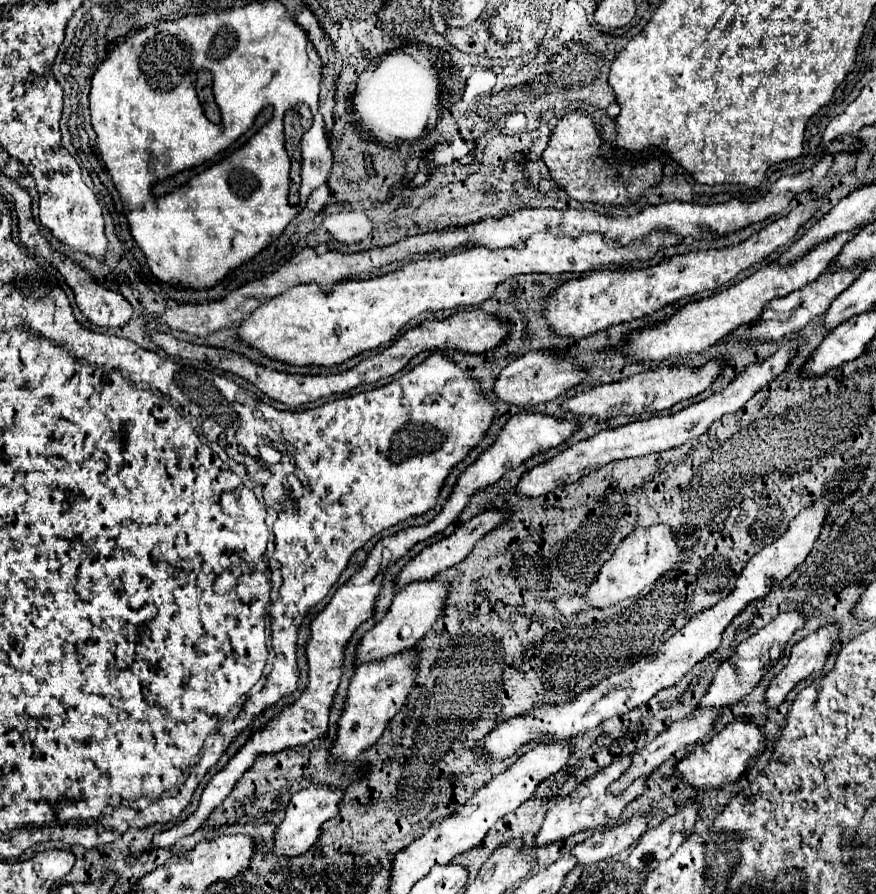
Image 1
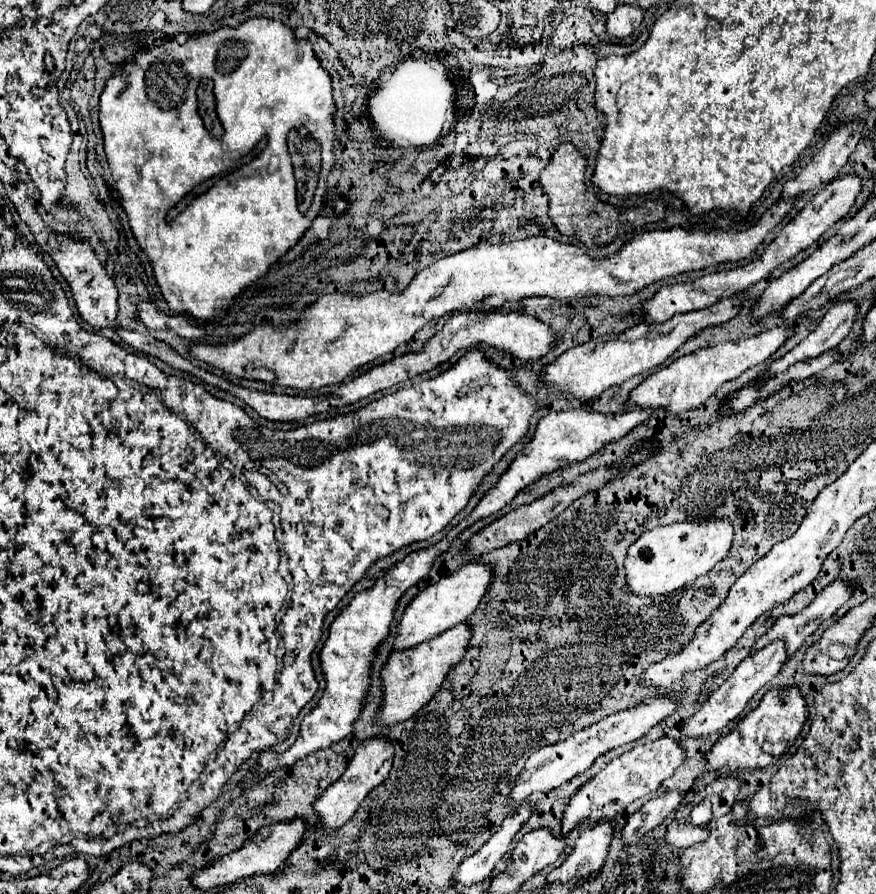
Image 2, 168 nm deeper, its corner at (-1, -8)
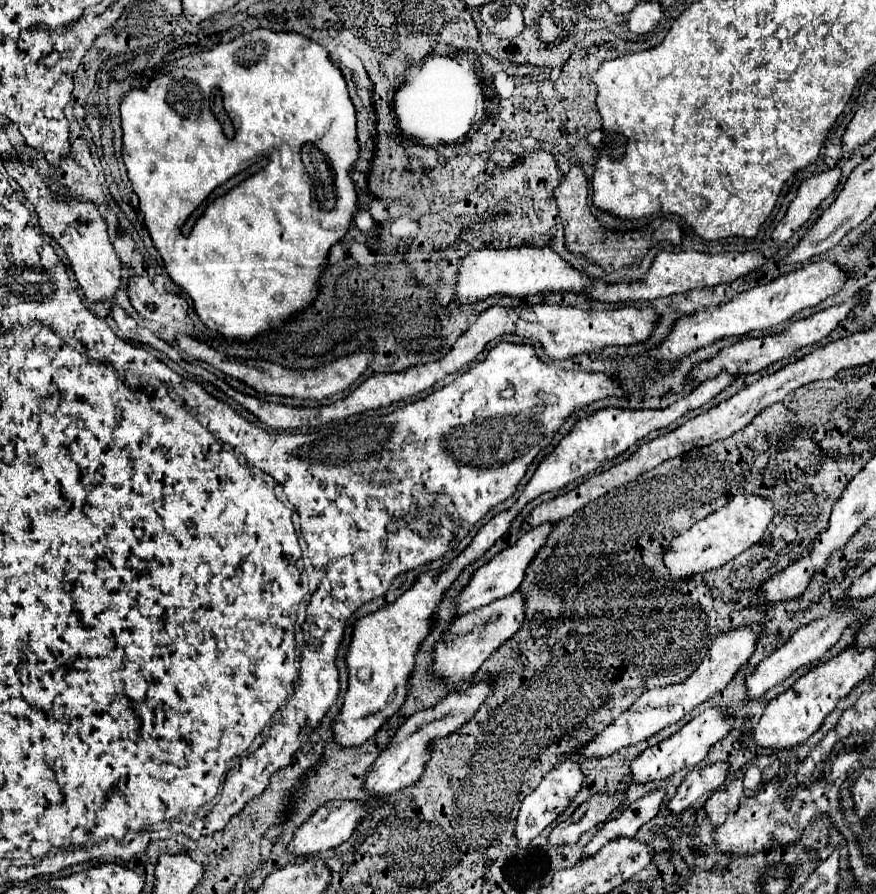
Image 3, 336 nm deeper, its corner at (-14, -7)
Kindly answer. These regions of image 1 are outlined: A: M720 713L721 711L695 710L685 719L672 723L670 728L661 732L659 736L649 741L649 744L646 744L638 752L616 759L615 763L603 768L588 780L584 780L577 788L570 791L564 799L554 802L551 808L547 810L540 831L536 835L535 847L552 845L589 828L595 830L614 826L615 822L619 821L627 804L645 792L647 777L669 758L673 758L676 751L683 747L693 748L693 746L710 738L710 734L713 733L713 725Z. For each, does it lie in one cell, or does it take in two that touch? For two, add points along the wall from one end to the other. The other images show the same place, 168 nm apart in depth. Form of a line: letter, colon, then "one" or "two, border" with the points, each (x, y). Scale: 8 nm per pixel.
A: two, border (631, 755), (628, 767), (607, 786), (607, 789), (616, 794), (637, 779), (646, 777)

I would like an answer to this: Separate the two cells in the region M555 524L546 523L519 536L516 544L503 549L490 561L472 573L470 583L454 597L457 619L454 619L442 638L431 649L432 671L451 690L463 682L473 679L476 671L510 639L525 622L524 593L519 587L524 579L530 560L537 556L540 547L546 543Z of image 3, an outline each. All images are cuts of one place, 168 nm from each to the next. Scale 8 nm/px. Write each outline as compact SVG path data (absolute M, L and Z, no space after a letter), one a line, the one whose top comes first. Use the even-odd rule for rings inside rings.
M546 523L535 527L535 529L525 532L525 535L519 536L516 544L503 549L490 561L483 561L482 565L472 573L470 583L454 597L454 603L456 603L455 606L457 608L456 615L460 616L470 613L470 611L476 610L476 608L484 607L519 590L530 560L537 556L540 547L546 543L546 538L549 537L554 526L555 524Z
M520 590L458 616L431 649L434 675L440 677L451 690L458 688L463 682L468 683L486 659L520 629L522 622L525 622L525 606L524 593Z

